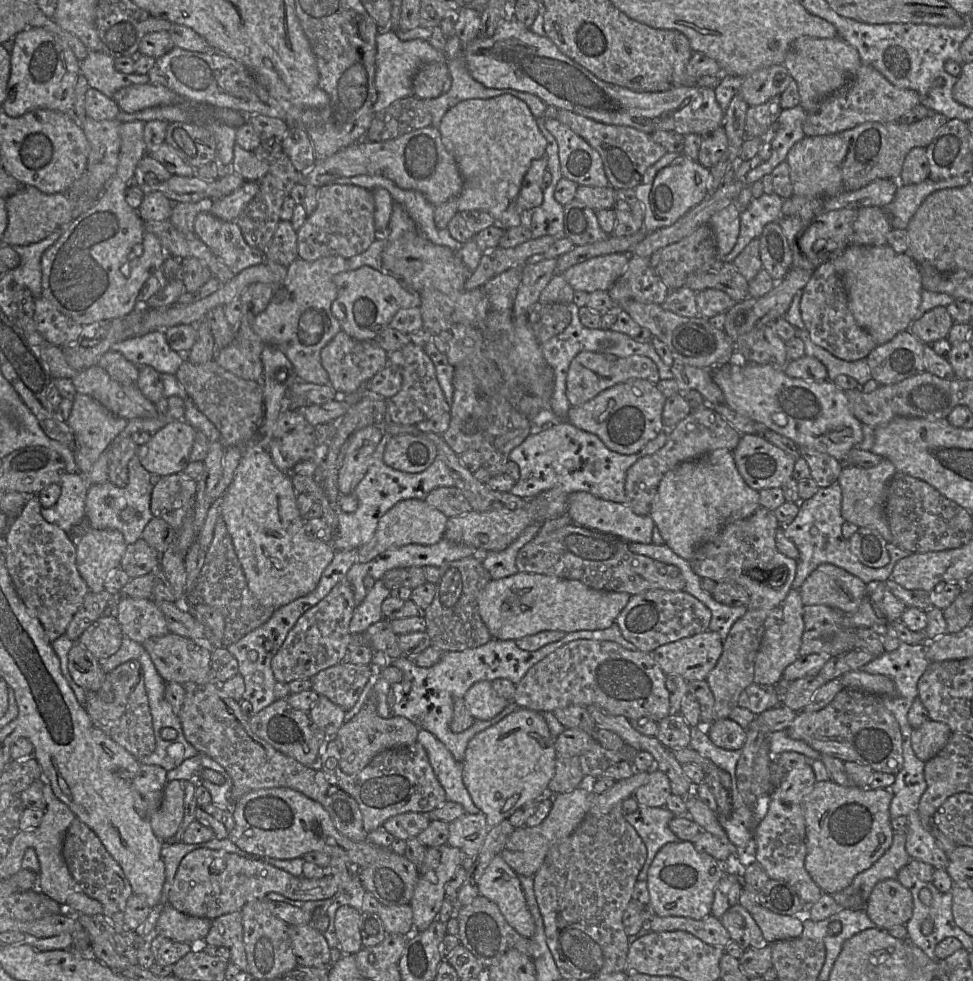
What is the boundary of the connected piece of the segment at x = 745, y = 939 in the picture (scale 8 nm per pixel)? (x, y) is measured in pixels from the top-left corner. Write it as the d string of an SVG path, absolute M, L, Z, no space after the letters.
M740 904L730 907L720 921L731 939L743 949L762 948L767 944L751 914Z

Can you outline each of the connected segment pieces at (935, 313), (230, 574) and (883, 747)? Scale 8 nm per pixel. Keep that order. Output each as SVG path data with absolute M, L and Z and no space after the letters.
M935 307L915 319L909 331L924 344L931 345L937 340L947 338L954 323L946 307Z
M218 518L216 522L213 539L206 552L205 562L191 601L194 604L203 603L212 606L223 615L225 631L222 645L224 647L239 641L246 634L266 623L278 609L262 605L250 592L232 538L222 518Z
M843 688L825 708L817 712L799 711L785 732L792 739L803 740L822 755L867 765L874 772L896 775L903 766L900 726L886 709L882 697L876 694Z

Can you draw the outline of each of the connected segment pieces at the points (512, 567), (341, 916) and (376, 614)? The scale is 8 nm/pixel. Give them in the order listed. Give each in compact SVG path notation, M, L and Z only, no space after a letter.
M542 523L531 524L506 549L488 552L481 563L490 573L492 579L508 577L519 572L516 565L517 554L523 546L539 533L541 526Z
M347 905L336 911L334 927L343 954L355 955L364 948L360 932L361 915L361 911Z
M381 580L375 581L363 601L356 606L349 624L351 634L364 632L369 626L383 618L381 606L390 596L389 589Z

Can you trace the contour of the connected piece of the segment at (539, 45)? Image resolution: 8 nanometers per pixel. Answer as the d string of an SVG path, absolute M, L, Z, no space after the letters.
M516 19L502 20L492 36L476 38L462 47L462 54L471 76L487 88L530 93L539 97L547 106L566 109L605 124L629 126L646 134L665 130L684 136L698 134L702 137L723 126L724 110L717 102L713 88L680 86L663 92L636 92L605 82L563 54L547 36L536 34Z

